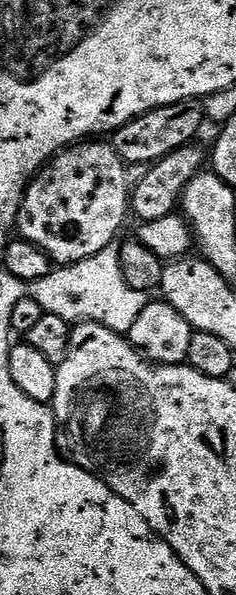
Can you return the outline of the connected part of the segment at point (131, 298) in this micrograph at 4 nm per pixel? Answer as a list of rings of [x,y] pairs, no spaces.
[[[116,243],[107,245],[90,259],[53,268],[46,279],[31,282],[30,296],[41,303],[64,301],[62,312],[69,323],[96,321],[121,335],[128,334],[130,327],[134,327],[134,319],[142,315],[150,300],[148,293],[138,291],[126,283],[120,262],[120,245]]]

